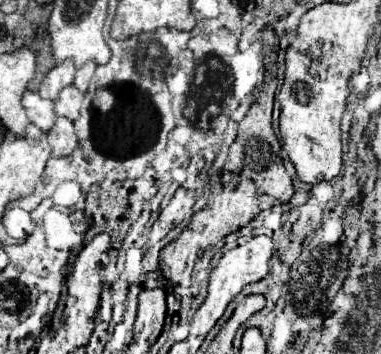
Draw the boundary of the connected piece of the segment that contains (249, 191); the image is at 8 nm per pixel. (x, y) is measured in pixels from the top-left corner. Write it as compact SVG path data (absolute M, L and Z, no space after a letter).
M264 32L264 64L266 64L266 82L262 84L256 102L250 106L248 114L240 122L238 136L230 146L230 156L220 172L220 190L212 190L208 204L204 210L192 216L190 224L184 232L166 244L160 250L160 270L162 274L180 286L190 286L190 274L194 262L203 254L204 248L212 246L214 242L222 240L230 232L246 226L254 216L260 212L260 196L262 192L274 192L276 202L288 202L294 194L292 178L286 174L282 158L280 158L280 144L272 130L272 100L276 90L276 56L278 56L278 38L274 32Z

